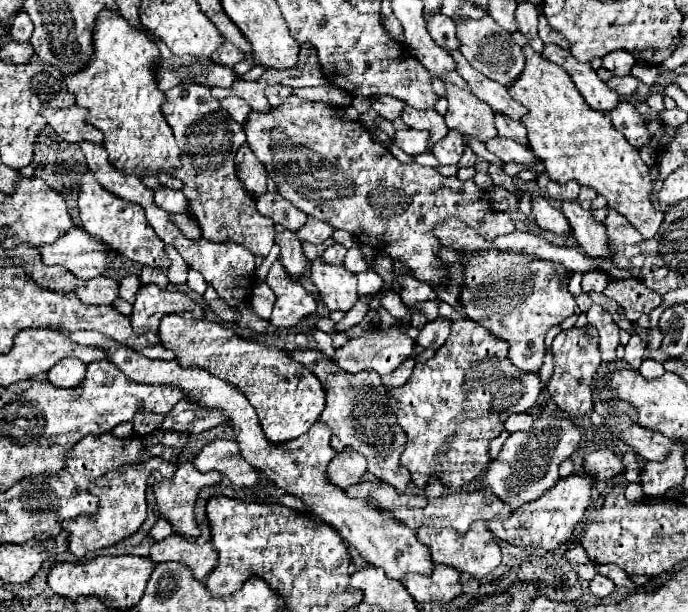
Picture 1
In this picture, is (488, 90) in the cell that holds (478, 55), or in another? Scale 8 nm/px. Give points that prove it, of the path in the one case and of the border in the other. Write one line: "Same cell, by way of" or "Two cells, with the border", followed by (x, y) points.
Two cells, with the border (459, 50), (473, 69), (508, 89)

